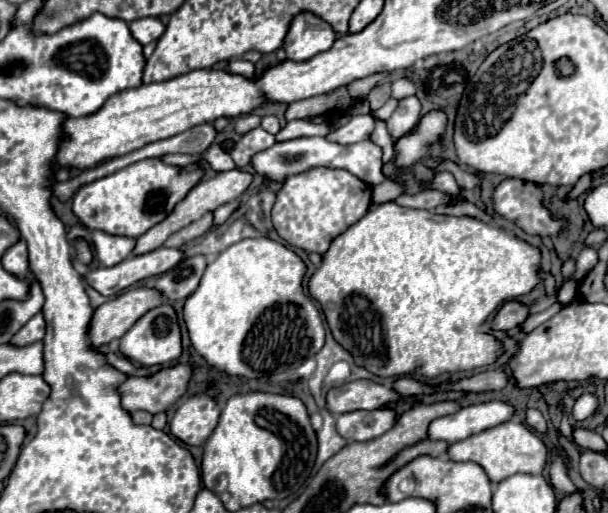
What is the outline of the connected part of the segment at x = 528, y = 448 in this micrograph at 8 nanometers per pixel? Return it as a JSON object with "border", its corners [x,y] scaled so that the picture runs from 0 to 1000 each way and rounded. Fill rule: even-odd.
{"border":[[[831,821],[827,828],[814,828],[814,836],[798,836],[794,844],[781,844],[762,860],[742,864],[735,891],[742,899],[788,903],[798,914],[804,938],[821,942],[847,922],[890,922],[900,903],[900,871],[867,828]]]}

